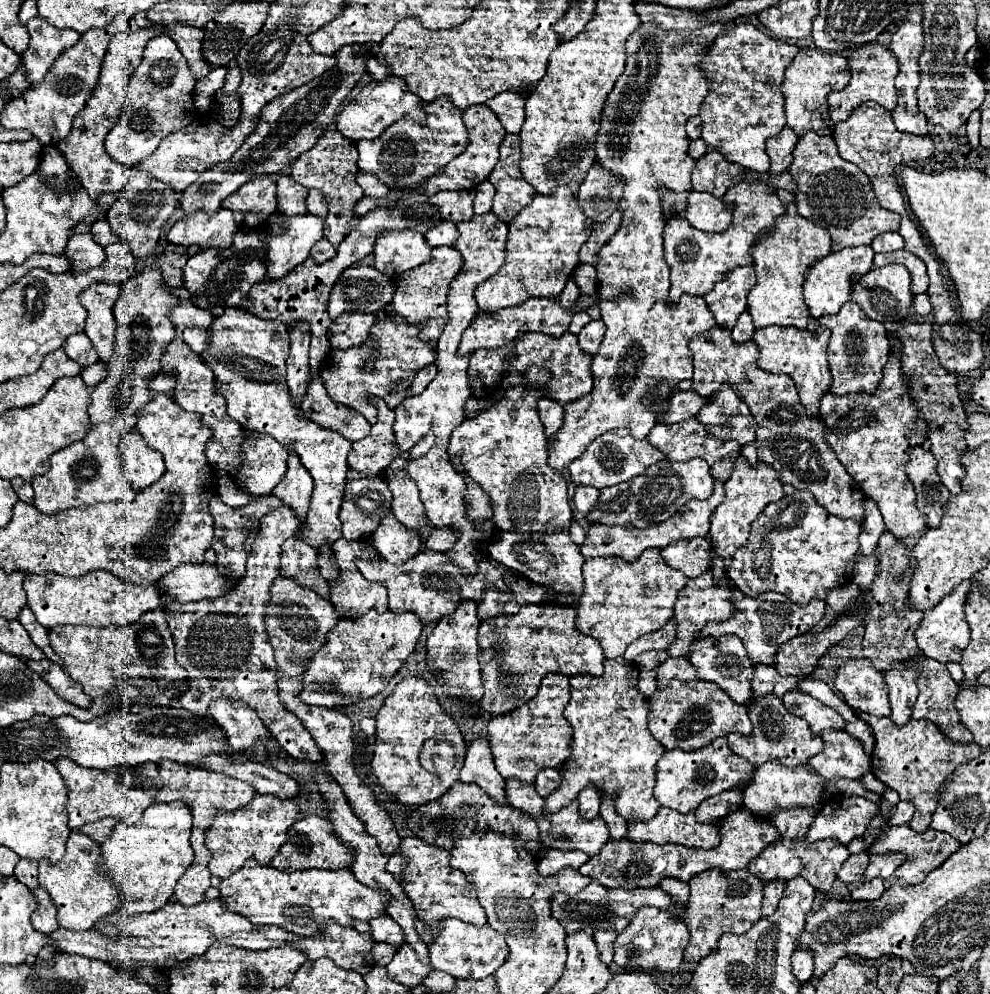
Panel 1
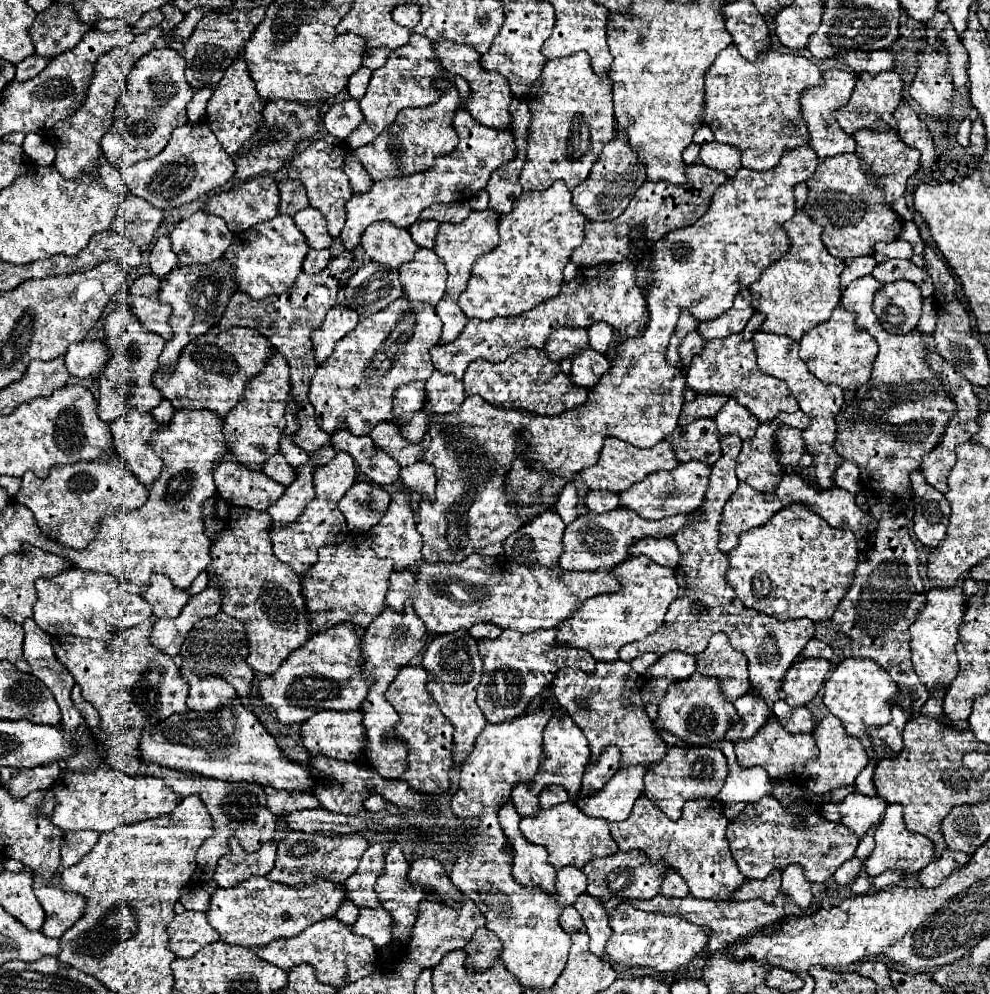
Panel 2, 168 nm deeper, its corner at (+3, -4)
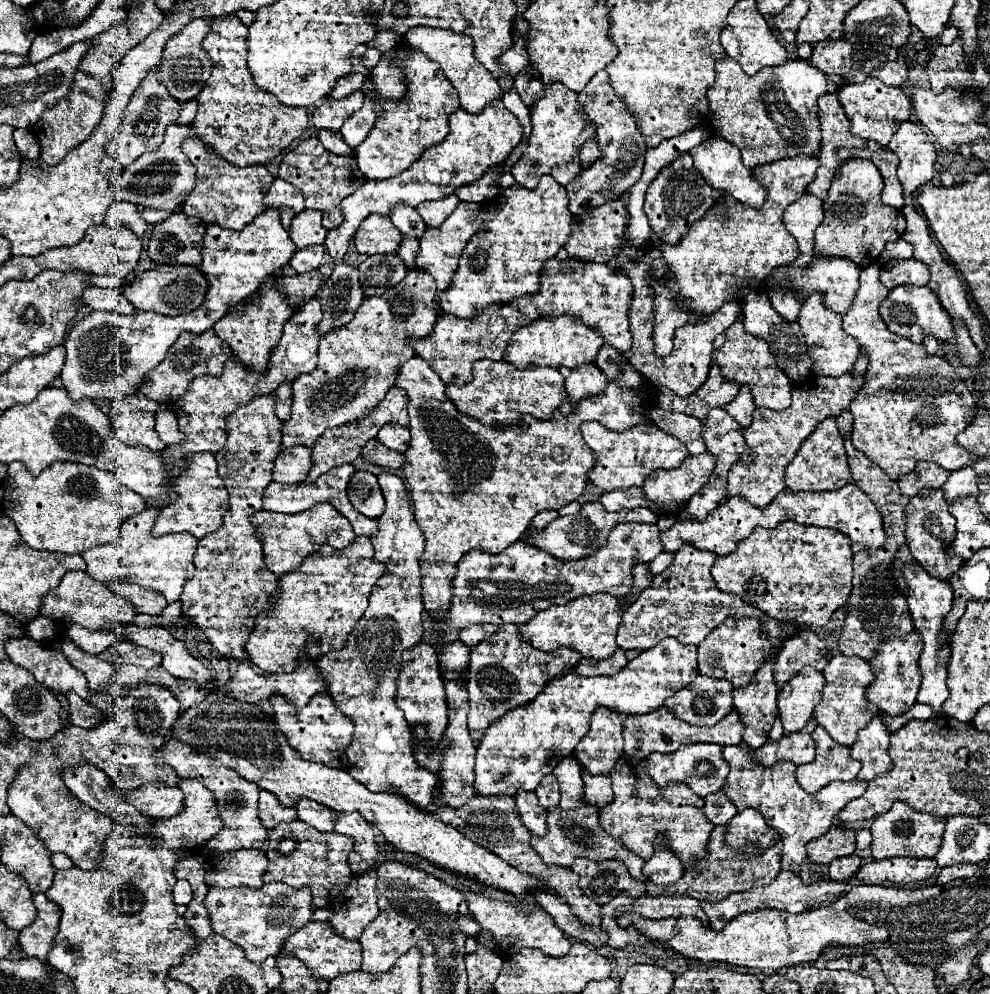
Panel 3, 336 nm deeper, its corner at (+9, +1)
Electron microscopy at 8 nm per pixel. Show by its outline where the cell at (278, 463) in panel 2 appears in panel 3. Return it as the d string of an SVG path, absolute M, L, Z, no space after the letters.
M291 448L289 452L281 452L275 460L273 480L281 484L299 484L305 482L311 472L313 460L309 448Z

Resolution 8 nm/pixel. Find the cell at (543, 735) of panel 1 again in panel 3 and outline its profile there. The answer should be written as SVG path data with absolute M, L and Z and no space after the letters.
M517 790L515 794L515 802L517 802L517 812L521 822L529 828L531 834L535 836L545 836L547 832L547 824L545 824L545 814L547 810L539 806L535 792L525 792L525 790Z

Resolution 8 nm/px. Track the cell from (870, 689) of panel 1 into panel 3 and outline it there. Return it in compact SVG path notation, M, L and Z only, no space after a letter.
M837 654L823 670L823 676L827 684L823 688L823 700L813 710L813 720L819 726L823 726L837 744L851 746L857 740L857 732L879 714L879 708L875 704L869 704L869 700L865 700L865 688L869 686L869 680L873 680L873 670L869 668L867 660Z

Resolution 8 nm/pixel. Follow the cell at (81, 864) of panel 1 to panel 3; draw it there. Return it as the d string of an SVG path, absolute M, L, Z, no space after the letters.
M33 894L33 904L37 908L37 918L31 926L19 932L19 948L23 956L37 958L49 966L47 954L53 948L53 940L59 932L61 908L53 904L45 894Z

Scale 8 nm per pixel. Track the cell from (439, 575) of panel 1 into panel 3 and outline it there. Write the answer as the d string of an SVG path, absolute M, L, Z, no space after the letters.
M639 522L617 524L613 532L609 534L609 540L605 546L601 546L591 556L585 556L575 562L557 560L555 556L549 556L545 550L539 550L537 546L531 546L523 540L517 540L515 544L511 544L507 550L499 554L473 550L461 558L459 572L453 580L453 604L449 608L449 616L445 616L443 622L447 622L453 628L465 628L467 624L487 624L487 622L489 624L525 624L537 612L555 604L567 604L581 596L611 594L611 596L623 598L633 588L633 568L637 564L651 562L661 552L663 548L661 548L657 524L639 524Z

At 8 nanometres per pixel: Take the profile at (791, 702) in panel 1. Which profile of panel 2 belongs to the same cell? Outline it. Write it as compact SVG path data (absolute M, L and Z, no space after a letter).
M779 699L779 701L773 703L773 713L777 715L779 723L783 727L787 727L789 733L813 733L815 725L817 725L815 715L805 705L799 705L799 707L791 709L787 705L787 701Z

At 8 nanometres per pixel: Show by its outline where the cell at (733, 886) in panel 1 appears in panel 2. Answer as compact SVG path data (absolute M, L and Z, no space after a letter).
M641 795L633 805L631 815L625 821L609 827L621 851L641 849L649 855L651 863L655 863L655 859L665 859L671 869L683 875L693 897L731 899L733 893L745 883L745 877L739 873L731 857L725 837L728 825L729 821L725 819L717 799L687 801L687 805L683 805L681 819L671 821L661 809L655 809L645 795Z

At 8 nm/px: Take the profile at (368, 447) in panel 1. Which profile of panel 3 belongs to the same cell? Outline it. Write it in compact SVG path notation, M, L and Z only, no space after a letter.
M385 424L377 438L391 450L397 450L397 452L407 452L409 448L409 442L411 442L411 436L409 436L409 428L407 426L401 426L401 424Z

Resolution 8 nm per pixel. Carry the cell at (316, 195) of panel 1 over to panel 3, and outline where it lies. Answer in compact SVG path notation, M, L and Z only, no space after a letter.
M305 210L293 218L291 240L299 250L315 244L325 244L325 238L327 238L327 230L321 224L321 212Z

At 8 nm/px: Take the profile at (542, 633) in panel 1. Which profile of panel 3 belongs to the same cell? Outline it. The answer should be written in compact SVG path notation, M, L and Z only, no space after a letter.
M515 624L499 626L499 632L489 640L477 644L471 650L471 662L467 672L467 692L469 692L469 734L475 744L483 738L489 724L499 720L505 712L529 704L545 684L565 672L571 672L581 656L577 656L571 648L557 648L555 652L535 650L531 644L525 644L519 636Z

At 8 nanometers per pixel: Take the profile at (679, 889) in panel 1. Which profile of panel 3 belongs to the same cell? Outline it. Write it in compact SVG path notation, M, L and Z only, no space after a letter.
M661 834L655 840L655 854L645 862L643 872L655 884L673 884L683 874L681 860L669 850L667 842L661 840Z

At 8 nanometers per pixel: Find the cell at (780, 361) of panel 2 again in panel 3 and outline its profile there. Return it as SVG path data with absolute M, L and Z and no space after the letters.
M827 418L823 424L817 426L817 432L813 432L813 436L809 436L805 444L801 444L797 456L787 468L785 484L791 492L801 492L801 490L817 492L817 490L837 490L849 482L853 482L853 478L843 448L843 436L837 428L837 422L833 418Z

